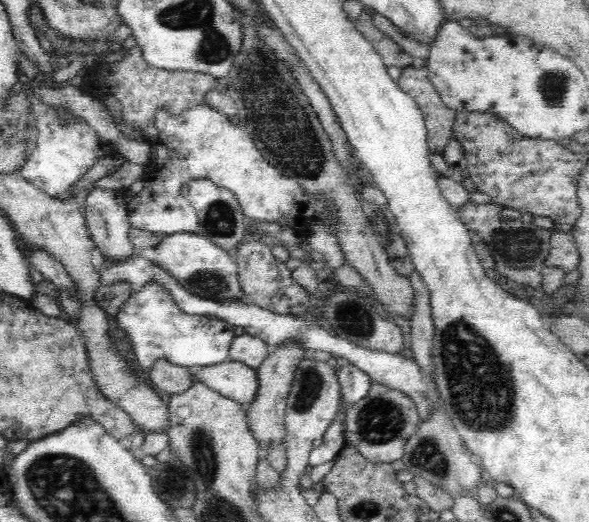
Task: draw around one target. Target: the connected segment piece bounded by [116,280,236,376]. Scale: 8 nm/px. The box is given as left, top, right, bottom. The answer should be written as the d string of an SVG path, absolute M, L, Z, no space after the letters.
M153 280L145 284L136 295L128 297L116 314L116 322L124 332L134 354L134 368L140 374L148 376L156 360L165 360L172 364L194 366L212 365L227 360L236 327L231 322L203 314L186 314L175 303L168 288Z

